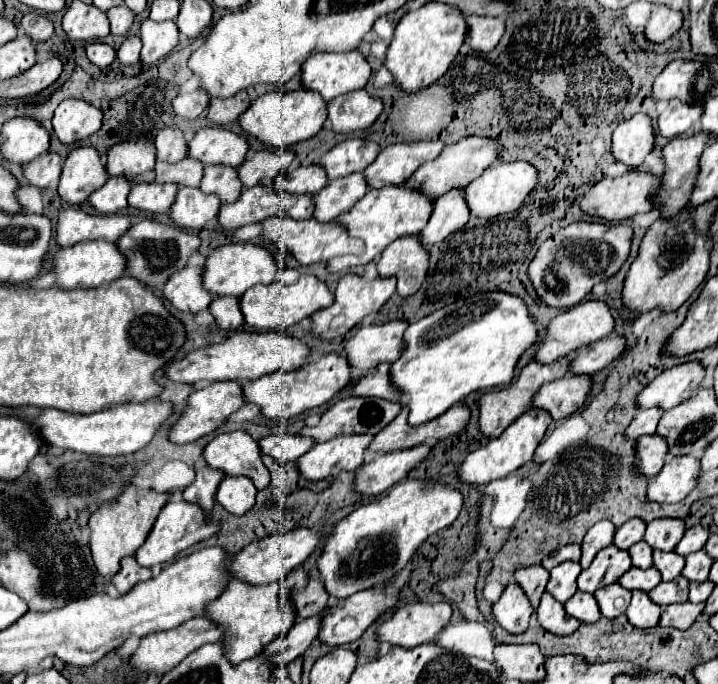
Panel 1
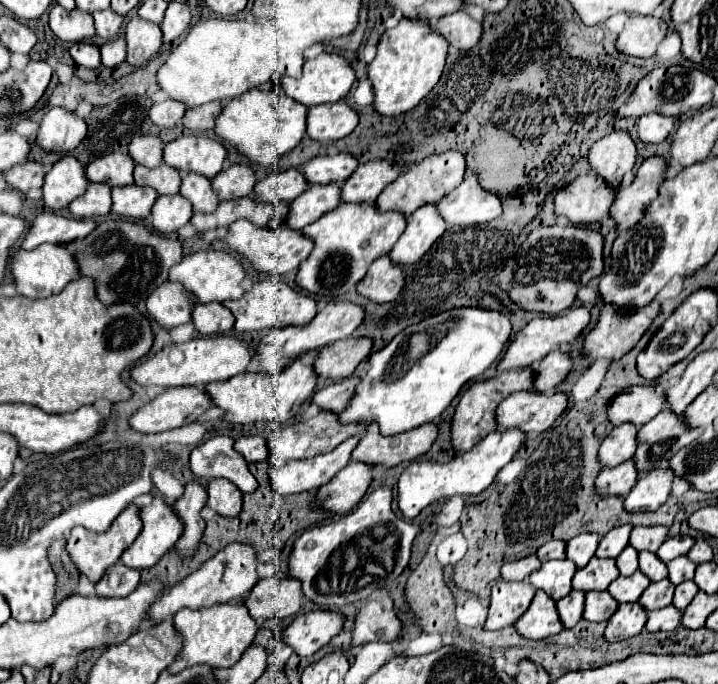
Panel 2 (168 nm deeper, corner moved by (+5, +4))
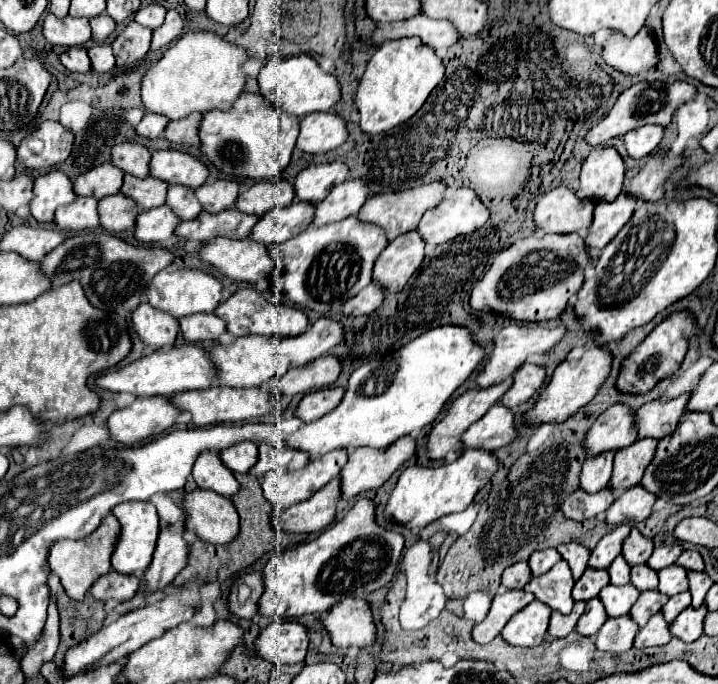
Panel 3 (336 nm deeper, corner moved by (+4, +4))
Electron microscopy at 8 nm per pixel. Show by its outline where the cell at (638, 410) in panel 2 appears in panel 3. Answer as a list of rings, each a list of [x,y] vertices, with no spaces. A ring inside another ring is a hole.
[[[621,403],[601,413],[581,443],[587,457],[595,457],[607,451],[619,451],[631,445],[635,439],[635,429],[631,429],[631,417],[635,417],[635,413]]]

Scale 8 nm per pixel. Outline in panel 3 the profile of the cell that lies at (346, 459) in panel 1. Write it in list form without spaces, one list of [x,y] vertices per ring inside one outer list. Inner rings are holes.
[[[337,449],[335,453],[327,453],[327,457],[321,457],[319,461],[307,463],[299,471],[291,471],[291,473],[265,473],[265,477],[261,479],[263,497],[267,499],[267,503],[271,503],[273,509],[287,509],[287,507],[291,507],[295,503],[301,503],[301,501],[309,499],[315,491],[325,487],[333,477],[337,477],[341,473],[345,461],[347,461],[347,451],[345,449]]]

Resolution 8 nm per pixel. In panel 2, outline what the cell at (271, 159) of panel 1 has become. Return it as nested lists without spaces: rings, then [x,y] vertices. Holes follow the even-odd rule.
[[[236,163],[236,165],[228,167],[226,171],[218,173],[212,179],[212,185],[214,185],[214,191],[218,193],[220,201],[238,199],[238,197],[252,193],[252,189],[256,185],[256,173],[250,165]]]

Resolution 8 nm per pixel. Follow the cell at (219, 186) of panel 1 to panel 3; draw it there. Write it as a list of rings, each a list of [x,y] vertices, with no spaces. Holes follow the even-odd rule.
[[[169,185],[165,203],[181,221],[195,219],[201,213],[199,201],[195,201],[195,193],[191,189],[183,189],[181,185]]]

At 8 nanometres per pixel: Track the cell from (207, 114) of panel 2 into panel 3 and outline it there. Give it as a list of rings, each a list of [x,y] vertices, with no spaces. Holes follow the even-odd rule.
[[[193,113],[191,117],[185,117],[183,121],[169,121],[163,137],[171,143],[179,143],[179,145],[199,145],[199,137],[197,137],[197,123],[199,123],[199,113]]]

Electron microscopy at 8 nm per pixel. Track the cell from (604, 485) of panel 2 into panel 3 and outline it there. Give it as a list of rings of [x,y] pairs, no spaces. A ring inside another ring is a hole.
[[[607,487],[595,495],[589,495],[589,493],[583,493],[581,489],[577,489],[561,505],[561,513],[565,519],[571,519],[571,521],[585,521],[585,519],[603,515],[611,503],[613,503],[613,493]]]

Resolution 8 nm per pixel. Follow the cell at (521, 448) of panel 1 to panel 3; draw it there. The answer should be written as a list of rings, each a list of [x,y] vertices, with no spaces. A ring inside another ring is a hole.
[[[469,449],[465,451],[457,461],[441,465],[441,467],[407,467],[395,489],[391,491],[391,497],[385,505],[385,515],[391,517],[395,523],[407,527],[407,529],[425,529],[429,523],[441,519],[449,513],[459,513],[467,509],[477,495],[477,491],[491,479],[491,475],[497,471],[497,459],[493,453],[483,453],[481,449]]]

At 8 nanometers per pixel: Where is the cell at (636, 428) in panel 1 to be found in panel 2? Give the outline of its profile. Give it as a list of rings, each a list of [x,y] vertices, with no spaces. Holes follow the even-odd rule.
[[[622,423],[620,427],[614,427],[600,447],[600,463],[604,467],[620,465],[628,457],[636,453],[638,447],[638,427],[634,423]]]

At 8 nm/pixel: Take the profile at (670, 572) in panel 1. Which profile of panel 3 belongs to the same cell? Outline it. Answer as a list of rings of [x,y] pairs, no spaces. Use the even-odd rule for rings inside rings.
[[[635,565],[631,569],[631,583],[639,591],[647,589],[657,589],[657,573],[653,569],[647,569],[647,565]]]

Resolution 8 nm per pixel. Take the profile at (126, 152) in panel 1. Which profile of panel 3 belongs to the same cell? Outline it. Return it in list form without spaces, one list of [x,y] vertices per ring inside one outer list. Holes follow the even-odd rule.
[[[103,163],[99,167],[79,175],[73,183],[73,191],[79,197],[103,199],[107,195],[117,195],[119,185],[123,185],[123,171],[115,169],[115,165]]]

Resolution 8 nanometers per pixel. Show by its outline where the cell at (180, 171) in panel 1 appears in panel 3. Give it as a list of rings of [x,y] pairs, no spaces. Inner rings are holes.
[[[125,175],[121,193],[125,197],[133,199],[141,211],[147,211],[147,209],[163,205],[163,197],[167,195],[167,187],[169,185],[163,185],[163,181],[153,181],[153,177],[145,177],[143,181],[139,181],[131,175]]]

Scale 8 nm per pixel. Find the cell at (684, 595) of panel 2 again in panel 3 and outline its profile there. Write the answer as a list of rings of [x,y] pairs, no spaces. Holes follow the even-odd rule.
[[[685,591],[685,593],[679,593],[679,595],[675,595],[675,597],[671,597],[671,599],[661,607],[661,613],[663,613],[665,621],[667,621],[667,623],[673,623],[675,617],[677,617],[683,609],[689,607],[689,603],[691,603],[691,595],[689,595],[687,591]]]

